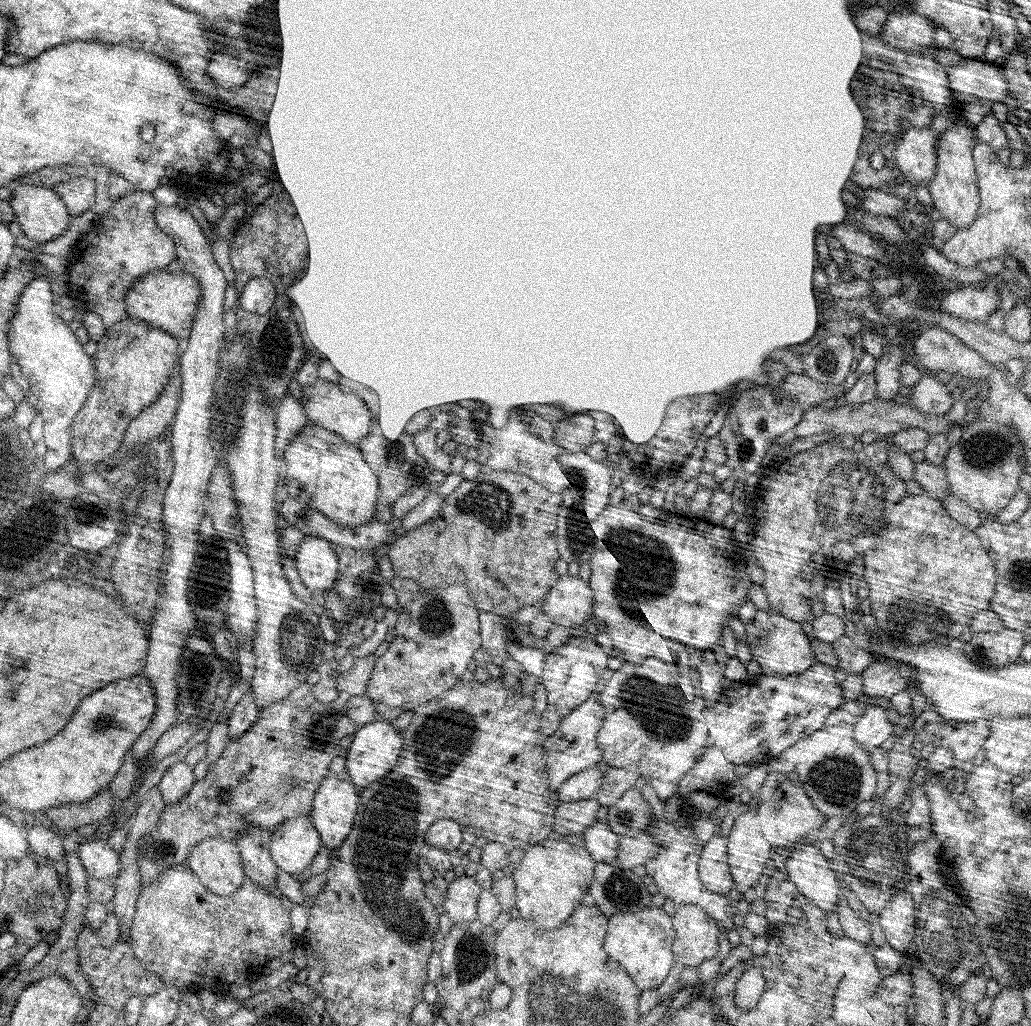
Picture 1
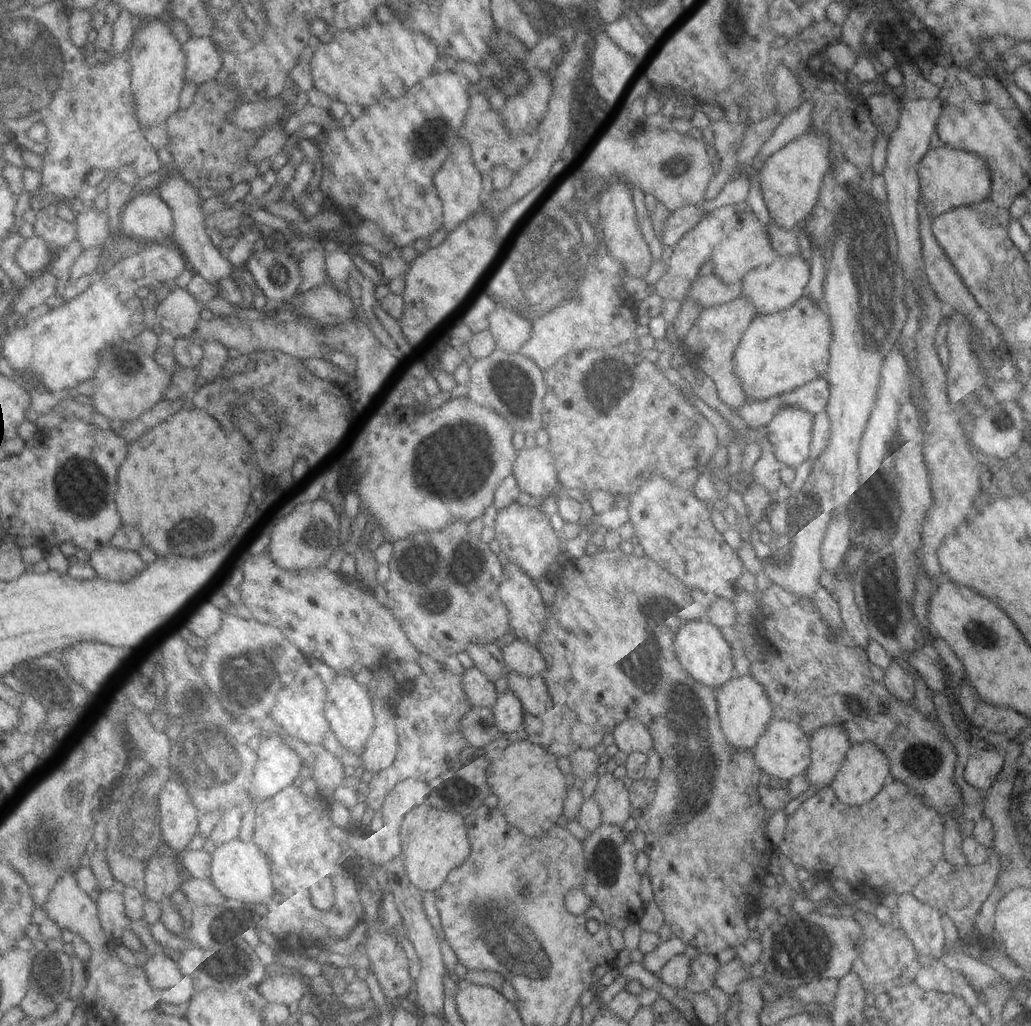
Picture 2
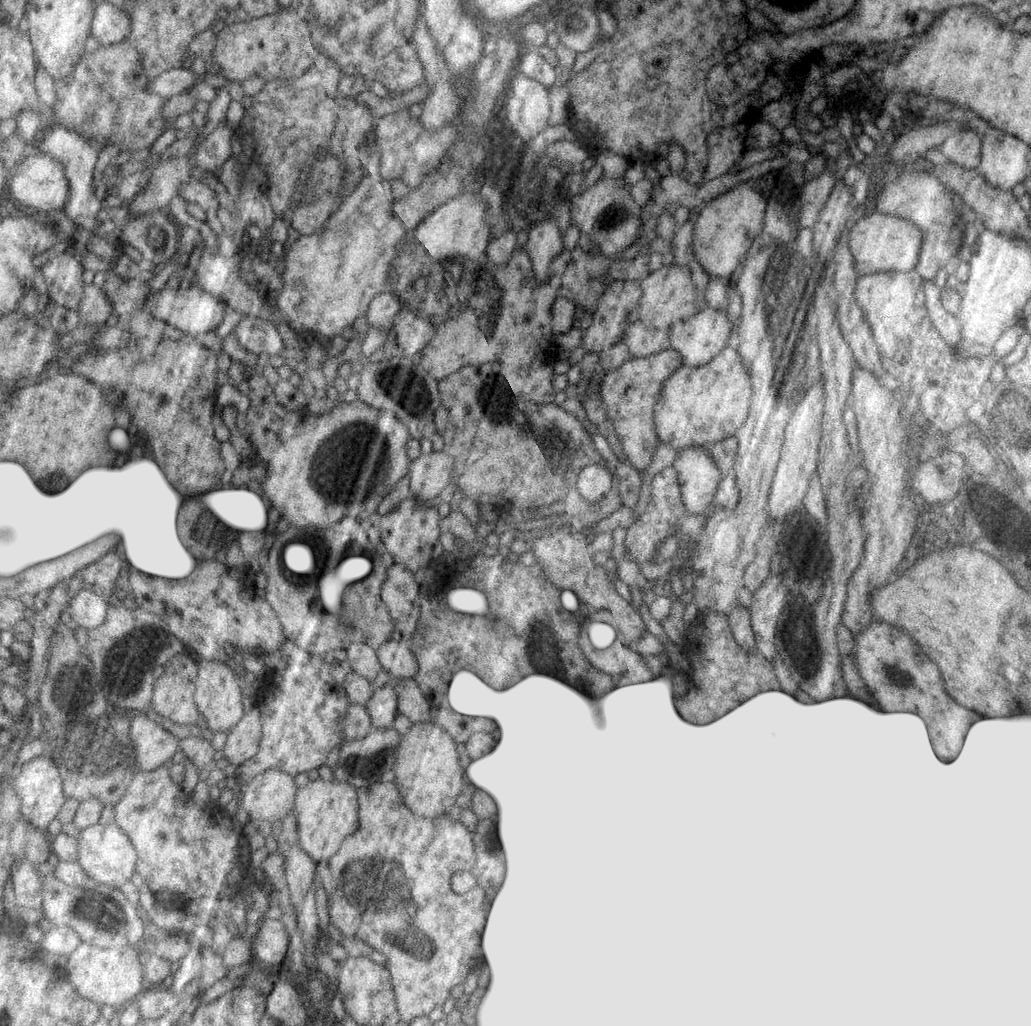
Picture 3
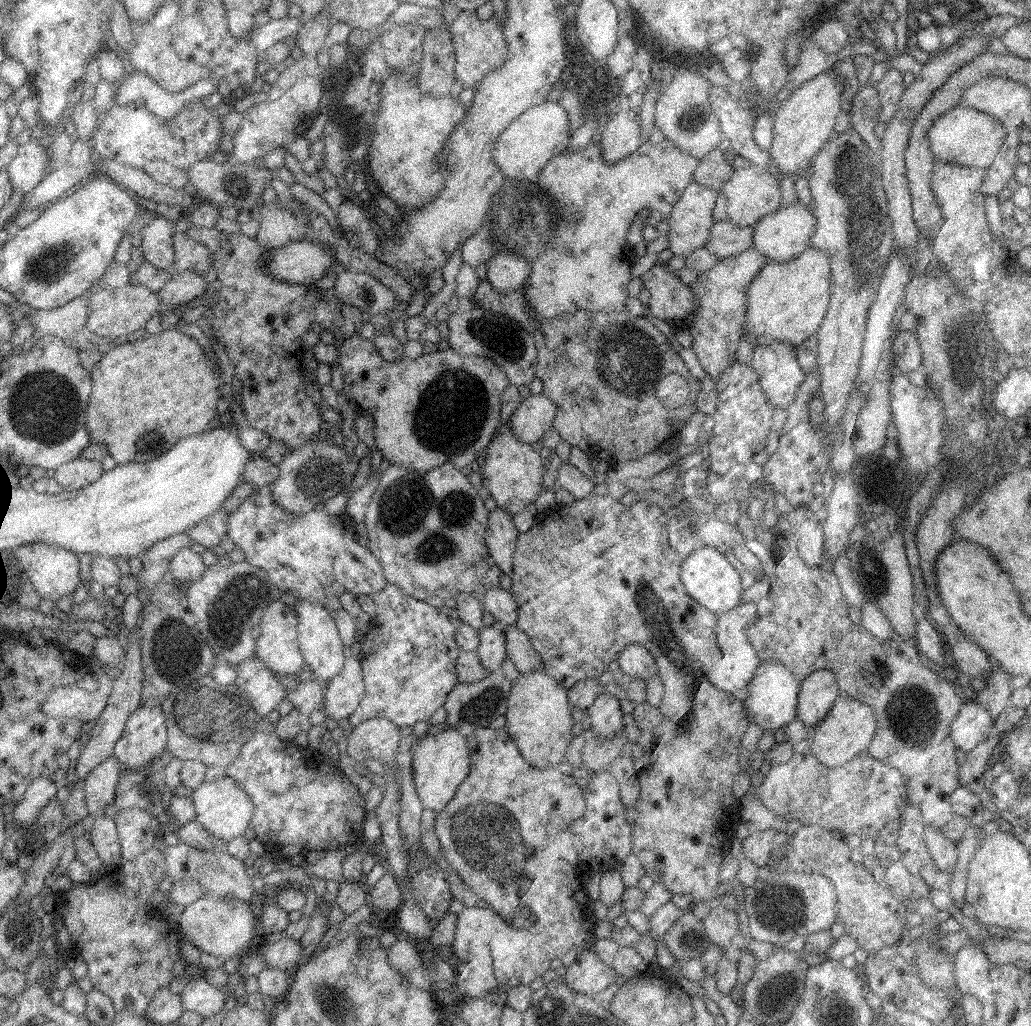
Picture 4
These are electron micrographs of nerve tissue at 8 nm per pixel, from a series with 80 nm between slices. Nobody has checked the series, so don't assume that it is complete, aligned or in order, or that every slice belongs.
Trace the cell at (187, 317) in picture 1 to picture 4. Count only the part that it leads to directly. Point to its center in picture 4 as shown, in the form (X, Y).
(963, 137)

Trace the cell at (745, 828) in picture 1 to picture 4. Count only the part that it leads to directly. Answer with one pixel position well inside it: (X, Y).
(318, 639)

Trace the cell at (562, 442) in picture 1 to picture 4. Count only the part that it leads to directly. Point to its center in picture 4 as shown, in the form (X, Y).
(507, 273)

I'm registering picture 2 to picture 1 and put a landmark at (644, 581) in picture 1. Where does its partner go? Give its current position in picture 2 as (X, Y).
(437, 480)

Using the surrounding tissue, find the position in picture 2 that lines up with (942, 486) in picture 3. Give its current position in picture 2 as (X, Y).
(1012, 439)

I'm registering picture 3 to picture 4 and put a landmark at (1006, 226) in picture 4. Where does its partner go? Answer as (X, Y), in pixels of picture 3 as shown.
(949, 308)

